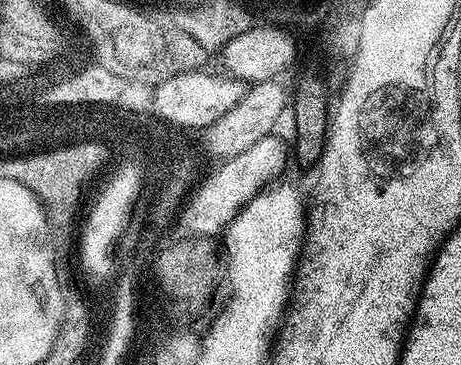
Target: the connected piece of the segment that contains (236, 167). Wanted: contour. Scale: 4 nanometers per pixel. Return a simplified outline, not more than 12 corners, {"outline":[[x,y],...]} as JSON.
{"outline":[[261,136],[189,192],[189,236],[224,233],[285,168],[287,144]]}

